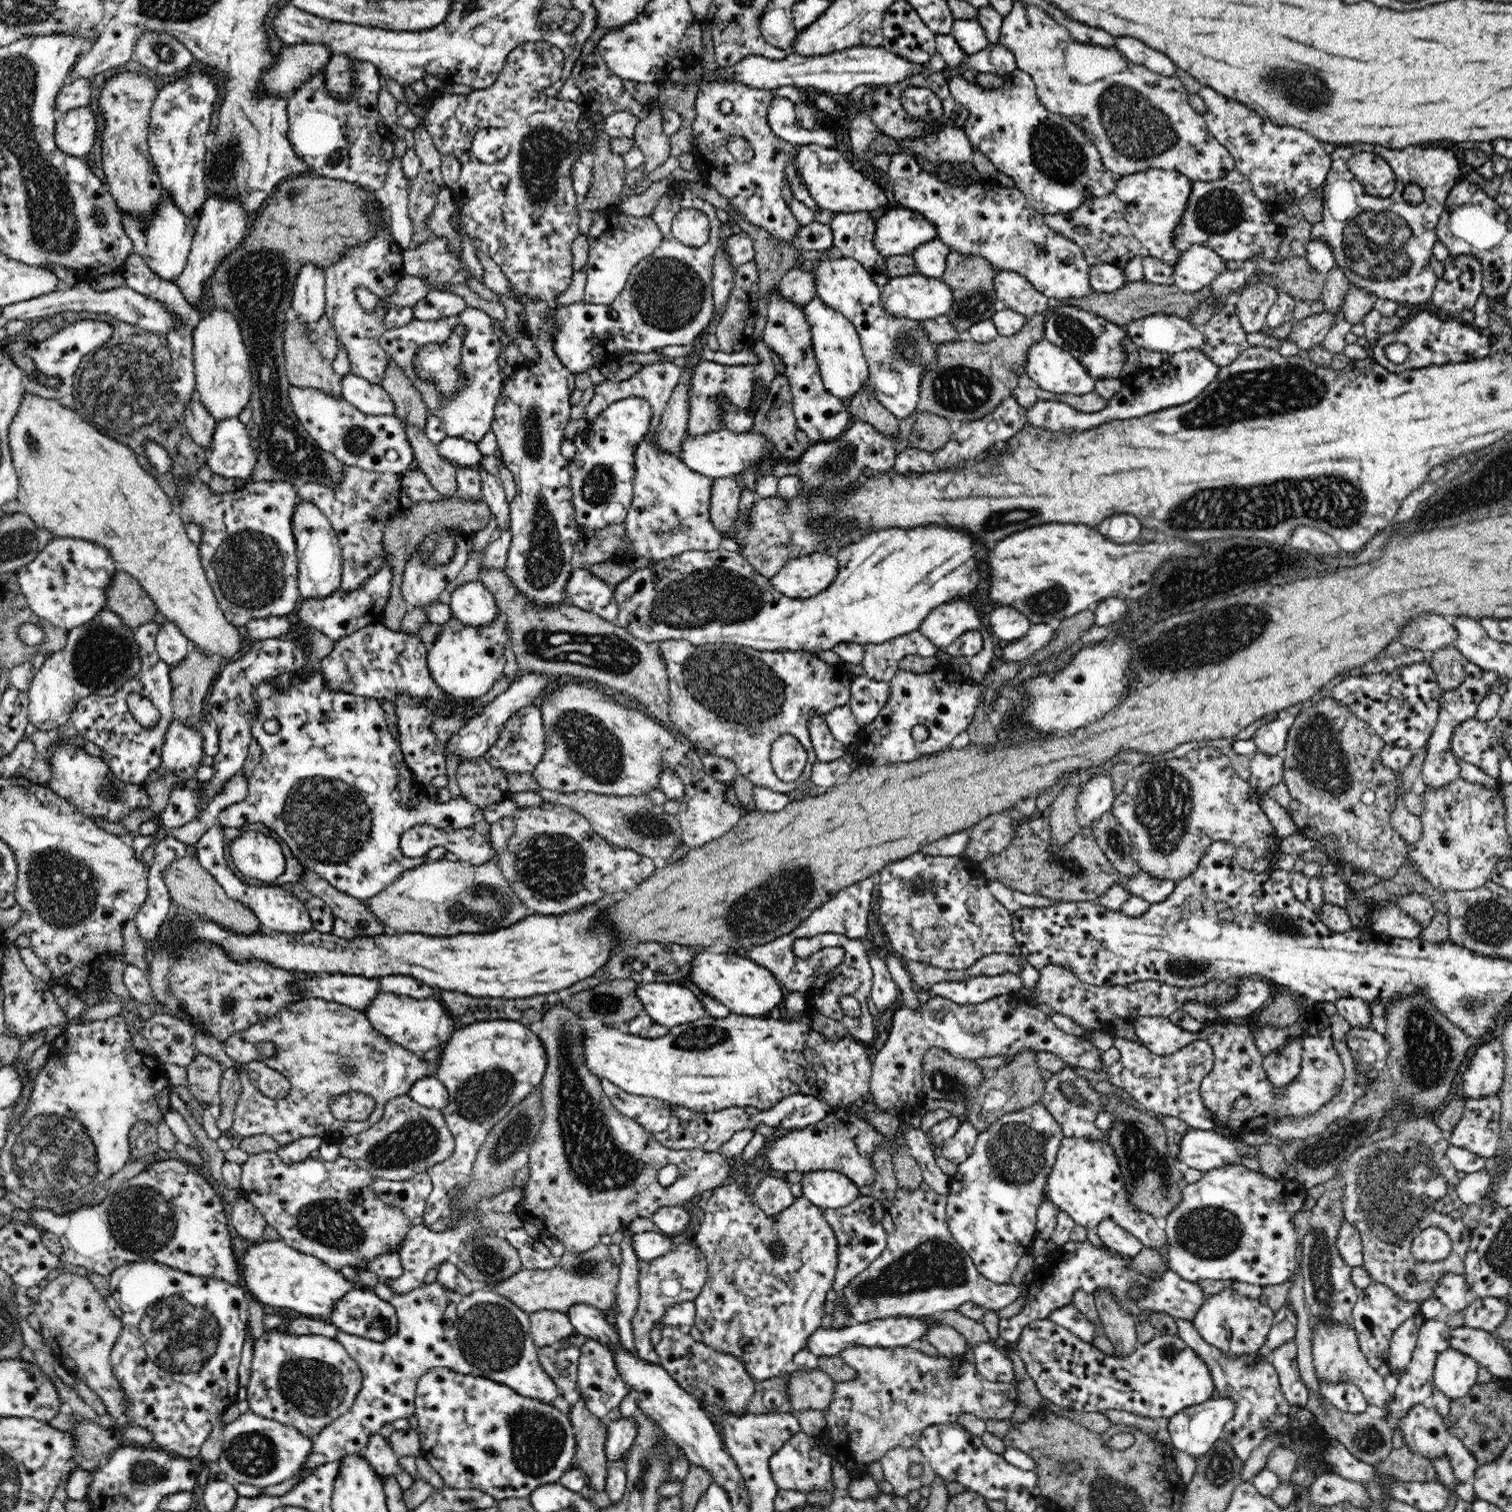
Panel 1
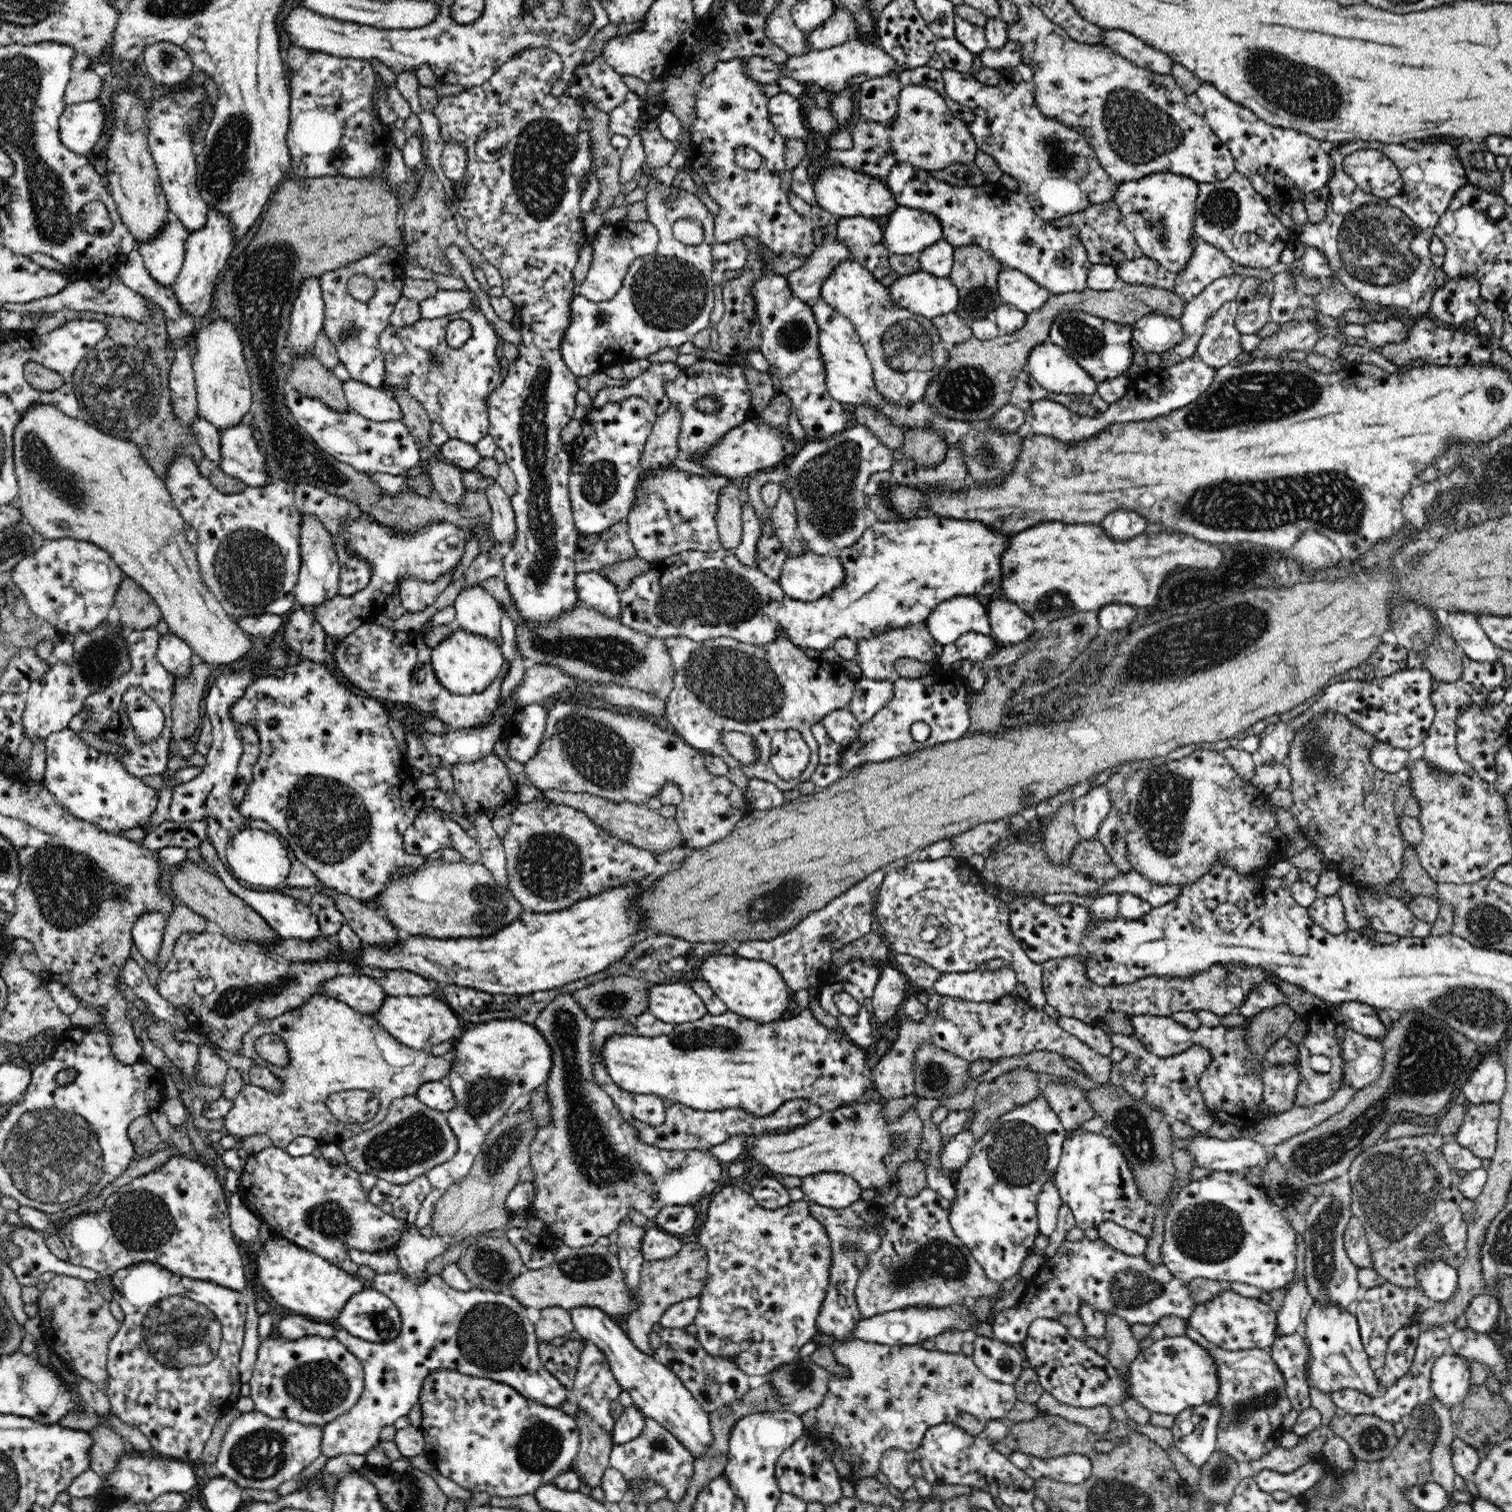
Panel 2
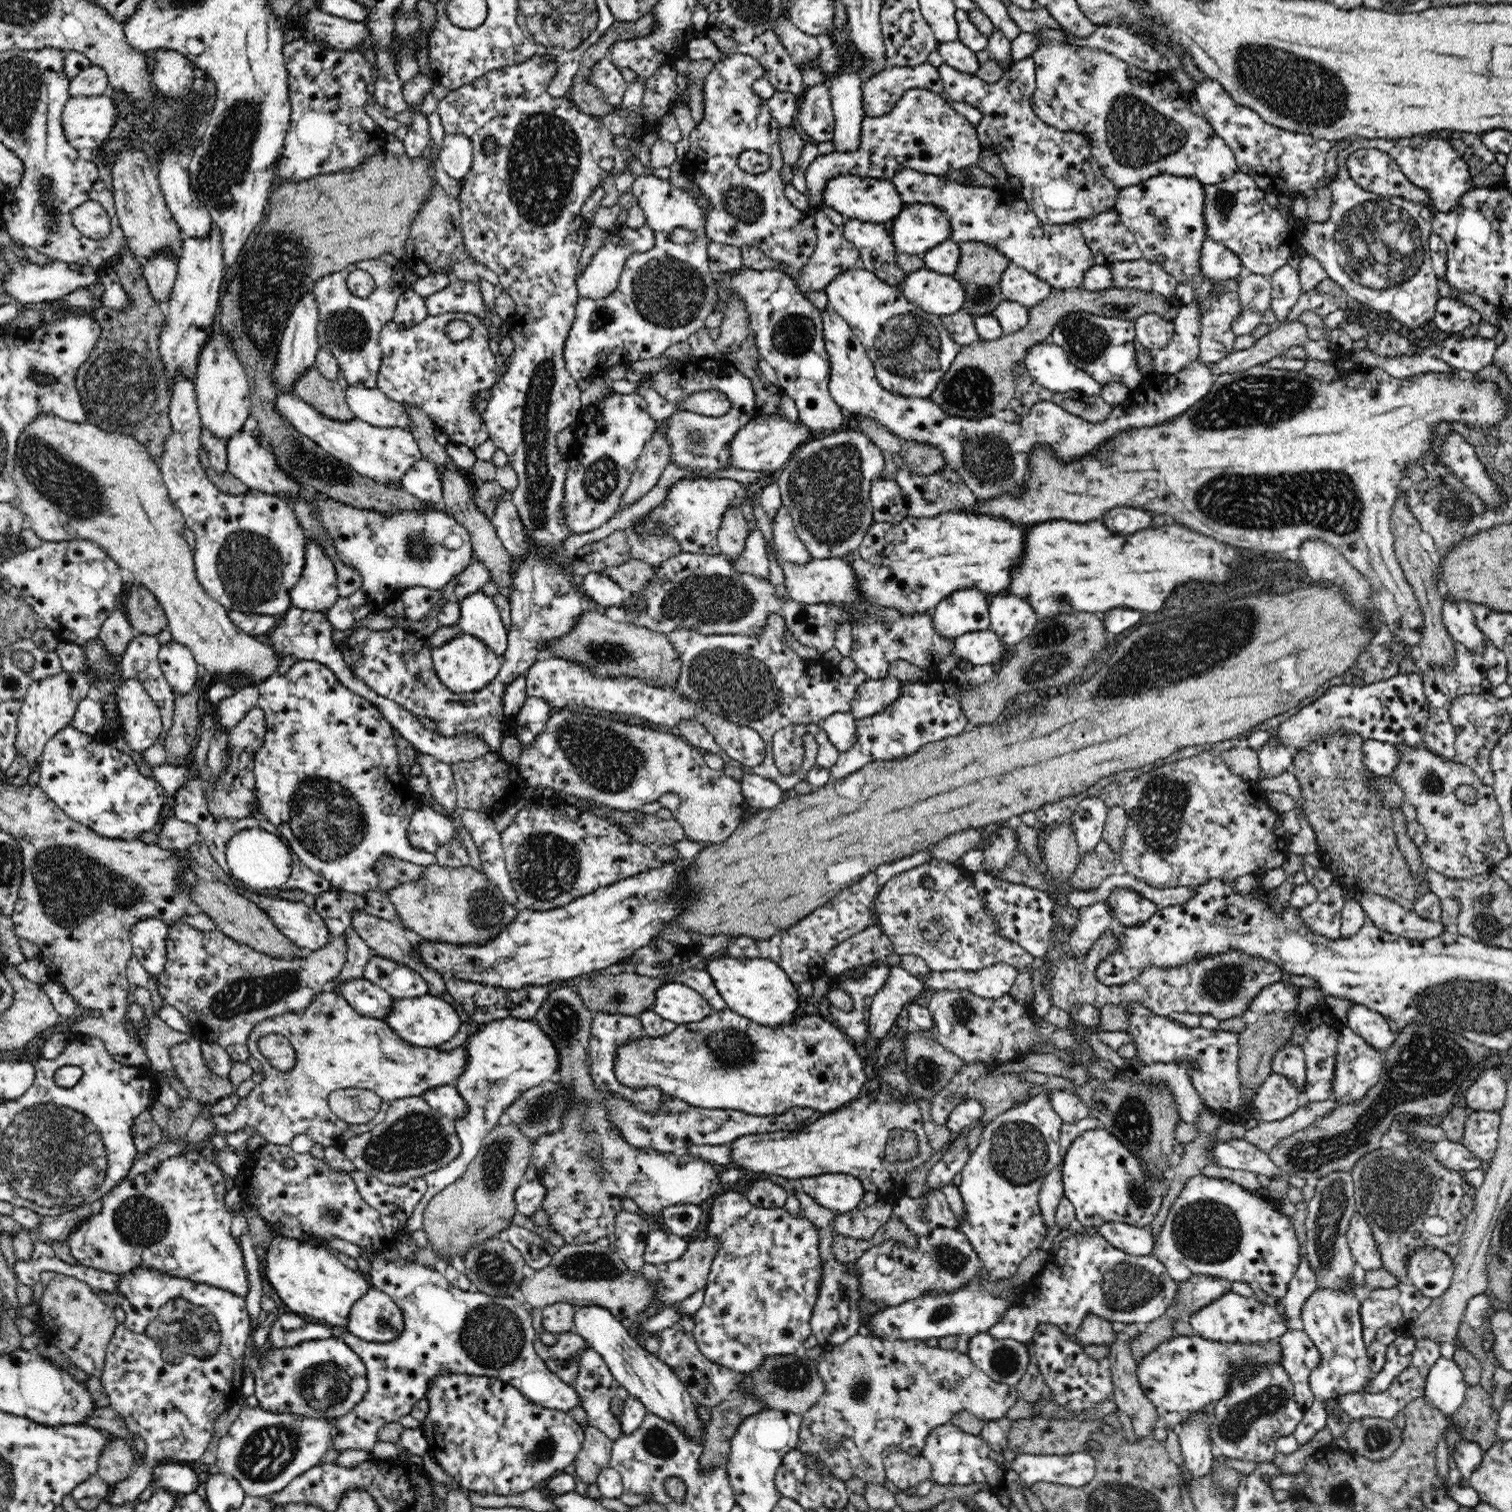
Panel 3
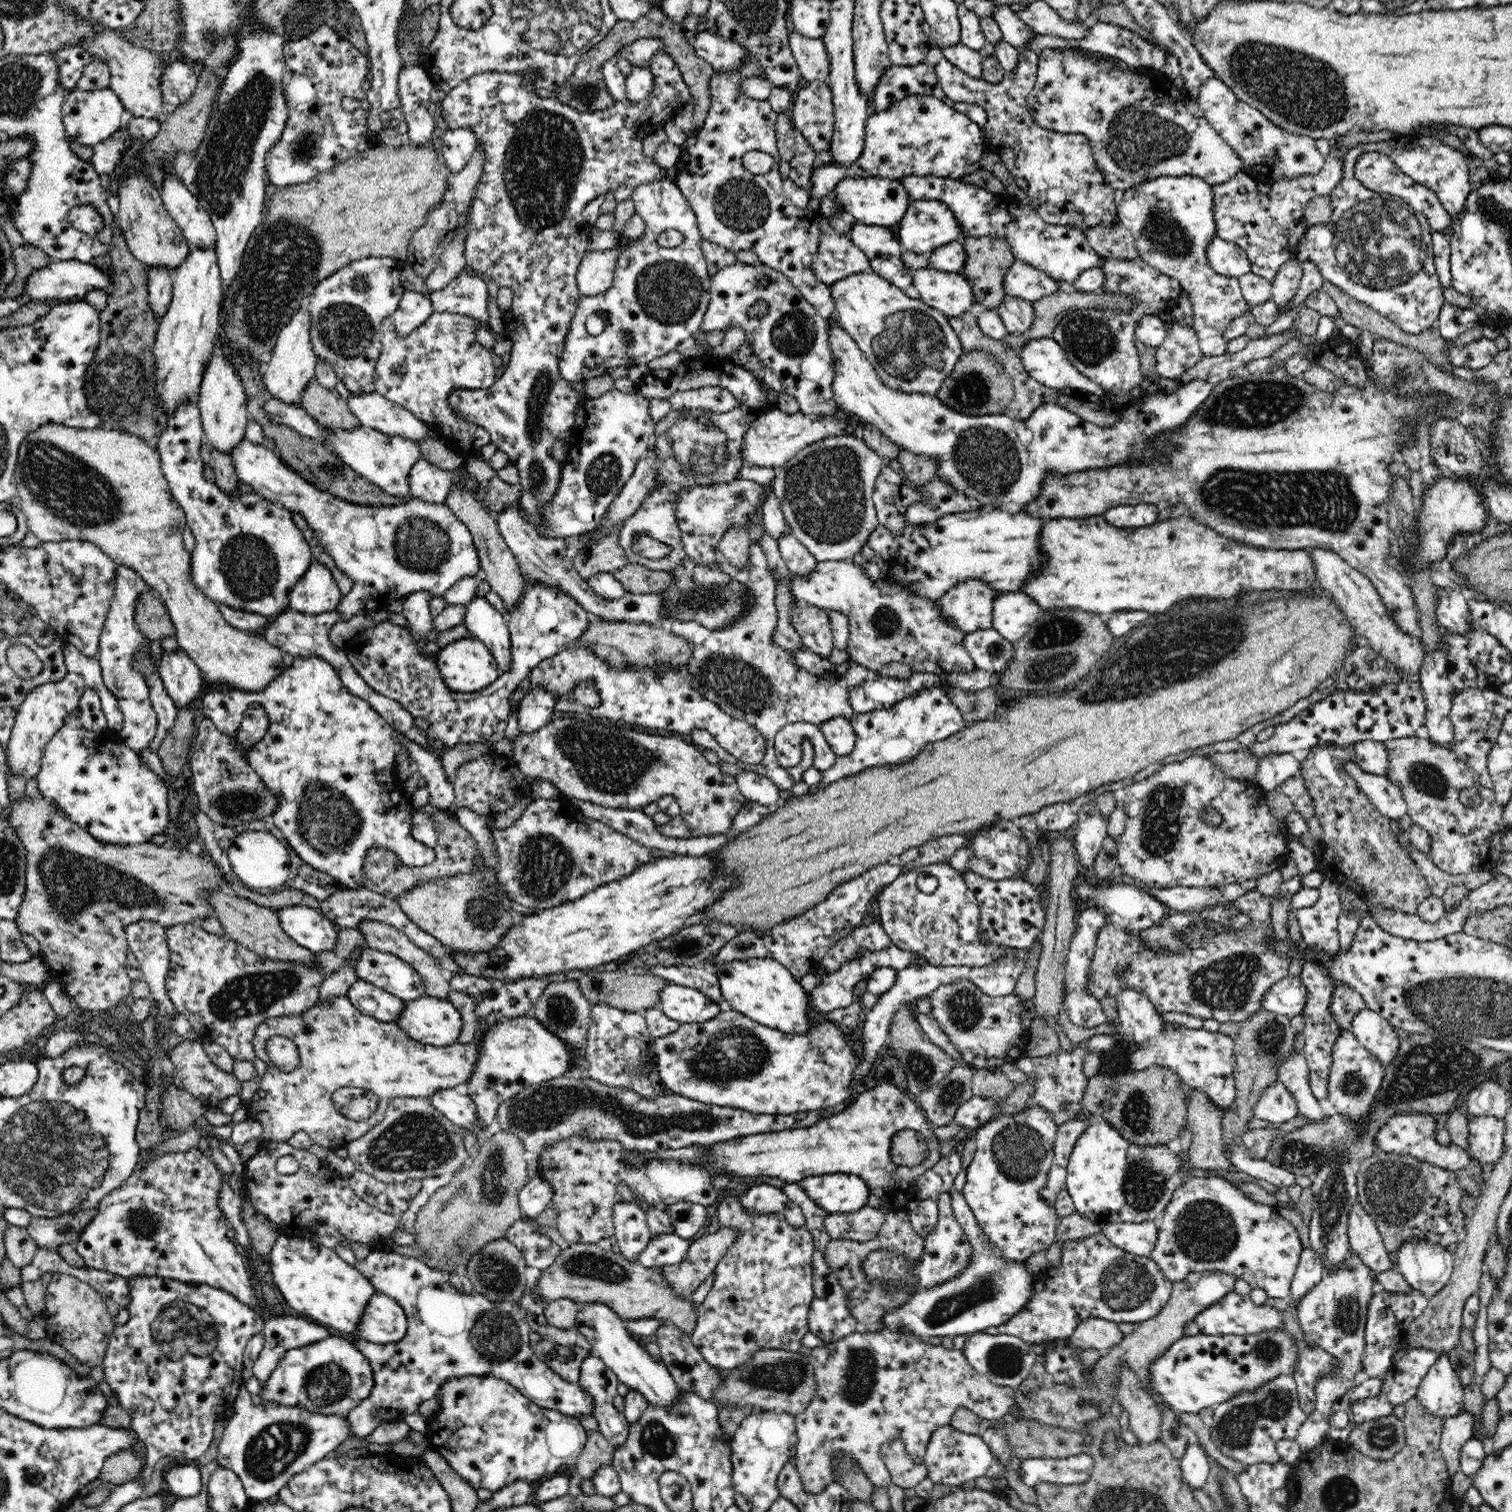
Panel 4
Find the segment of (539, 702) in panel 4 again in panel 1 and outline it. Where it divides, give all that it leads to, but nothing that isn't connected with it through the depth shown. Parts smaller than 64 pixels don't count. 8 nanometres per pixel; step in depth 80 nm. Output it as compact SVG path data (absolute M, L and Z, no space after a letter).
M530 704L517 710L506 722L503 731L492 746L483 754L483 759L491 768L501 768L504 772L534 772L538 762L542 760L545 750L545 730L540 707Z

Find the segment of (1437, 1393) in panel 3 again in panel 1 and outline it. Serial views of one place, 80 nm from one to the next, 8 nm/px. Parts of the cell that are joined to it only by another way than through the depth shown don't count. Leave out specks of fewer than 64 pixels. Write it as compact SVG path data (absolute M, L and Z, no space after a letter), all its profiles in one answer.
M1451 1346L1436 1358L1433 1385L1450 1400L1466 1396L1477 1384L1479 1367L1470 1356Z

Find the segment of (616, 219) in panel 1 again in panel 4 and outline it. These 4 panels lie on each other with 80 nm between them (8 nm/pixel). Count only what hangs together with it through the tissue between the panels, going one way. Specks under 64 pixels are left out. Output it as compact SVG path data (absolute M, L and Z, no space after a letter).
M632 239L624 240L620 245L609 249L603 248L600 251L587 252L580 262L575 276L581 295L602 294L612 286L620 252L629 244L633 244Z

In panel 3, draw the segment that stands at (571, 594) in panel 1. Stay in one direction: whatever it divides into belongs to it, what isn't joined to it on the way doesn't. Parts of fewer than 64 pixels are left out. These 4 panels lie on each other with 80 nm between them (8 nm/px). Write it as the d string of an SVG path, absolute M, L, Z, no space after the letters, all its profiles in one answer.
M603 573L584 575L581 590L601 608L620 608L627 595L617 582Z

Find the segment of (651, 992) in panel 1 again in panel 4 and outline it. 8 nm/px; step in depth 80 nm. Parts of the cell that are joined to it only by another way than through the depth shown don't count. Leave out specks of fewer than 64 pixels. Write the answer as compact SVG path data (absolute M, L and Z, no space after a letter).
M672 982L662 989L658 1006L668 1018L680 1023L706 1022L722 1011L717 1002L699 990Z

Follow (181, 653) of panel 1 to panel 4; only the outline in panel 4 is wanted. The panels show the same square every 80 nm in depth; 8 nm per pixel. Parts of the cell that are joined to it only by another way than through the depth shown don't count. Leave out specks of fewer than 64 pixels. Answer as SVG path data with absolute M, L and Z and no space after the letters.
M182 649L164 650L159 658L159 673L166 691L176 708L188 707L200 692L201 670Z

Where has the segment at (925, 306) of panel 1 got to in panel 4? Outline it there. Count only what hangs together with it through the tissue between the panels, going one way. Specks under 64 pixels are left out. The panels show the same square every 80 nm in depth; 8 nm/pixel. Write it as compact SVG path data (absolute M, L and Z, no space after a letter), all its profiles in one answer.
M930 266L913 270L913 285L920 292L920 300L928 306L933 306L947 317L957 317L970 310L977 310L972 294L972 287L960 272L936 270Z

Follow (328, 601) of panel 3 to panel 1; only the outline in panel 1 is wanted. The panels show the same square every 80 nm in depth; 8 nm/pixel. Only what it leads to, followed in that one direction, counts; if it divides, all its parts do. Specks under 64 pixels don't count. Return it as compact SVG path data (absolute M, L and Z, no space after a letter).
M300 497L297 498L292 520L292 530L297 546L296 556L299 564L297 581L300 600L323 599L325 596L330 596L341 586L343 566L342 549L338 543L336 531L318 507L311 502L302 501Z

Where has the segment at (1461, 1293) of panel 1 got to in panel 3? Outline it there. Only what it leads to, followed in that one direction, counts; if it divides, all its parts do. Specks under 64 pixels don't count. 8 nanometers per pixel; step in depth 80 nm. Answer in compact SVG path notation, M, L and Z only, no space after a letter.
M1433 1246L1414 1250L1406 1262L1406 1269L1408 1284L1416 1286L1428 1299L1443 1296L1452 1284L1453 1259Z

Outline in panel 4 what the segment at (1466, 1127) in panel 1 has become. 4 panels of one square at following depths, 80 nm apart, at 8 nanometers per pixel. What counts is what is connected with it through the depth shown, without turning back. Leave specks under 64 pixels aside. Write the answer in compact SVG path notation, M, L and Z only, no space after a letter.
M1472 1116L1468 1126L1467 1144L1472 1156L1480 1163L1499 1161L1504 1152L1505 1121L1494 1116Z

